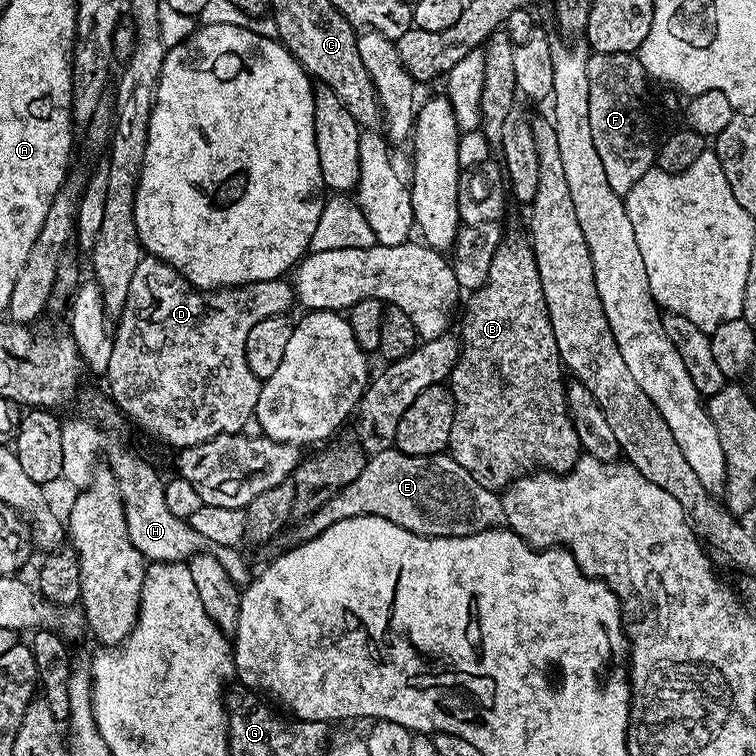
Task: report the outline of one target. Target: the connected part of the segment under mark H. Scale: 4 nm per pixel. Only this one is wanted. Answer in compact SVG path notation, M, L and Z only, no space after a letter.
M87 386L81 387L73 401L71 416L61 421L63 481L67 481L74 490L88 487L98 467L98 461L95 460L98 450L107 444L106 464L119 484L127 533L135 549L150 562L183 563L191 560L193 556L205 551L202 534L191 528L187 520L178 518L167 509L165 479L140 453L126 444L129 428L127 417L107 393L100 392Z

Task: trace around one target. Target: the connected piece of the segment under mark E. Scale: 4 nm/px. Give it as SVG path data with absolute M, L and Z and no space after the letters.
M395 446L382 450L378 454L368 456L366 466L350 486L346 486L326 506L322 506L317 512L312 512L299 521L296 529L293 527L293 545L304 544L310 538L318 538L322 530L334 526L334 522L342 522L346 518L358 518L359 516L377 516L394 522L394 526L402 526L402 530L410 530L419 536L469 536L478 534L482 530L499 528L504 524L504 511L500 497L495 491L486 486L478 486L474 478L458 462L454 462L451 456L441 454L439 456L407 456L396 449Z

